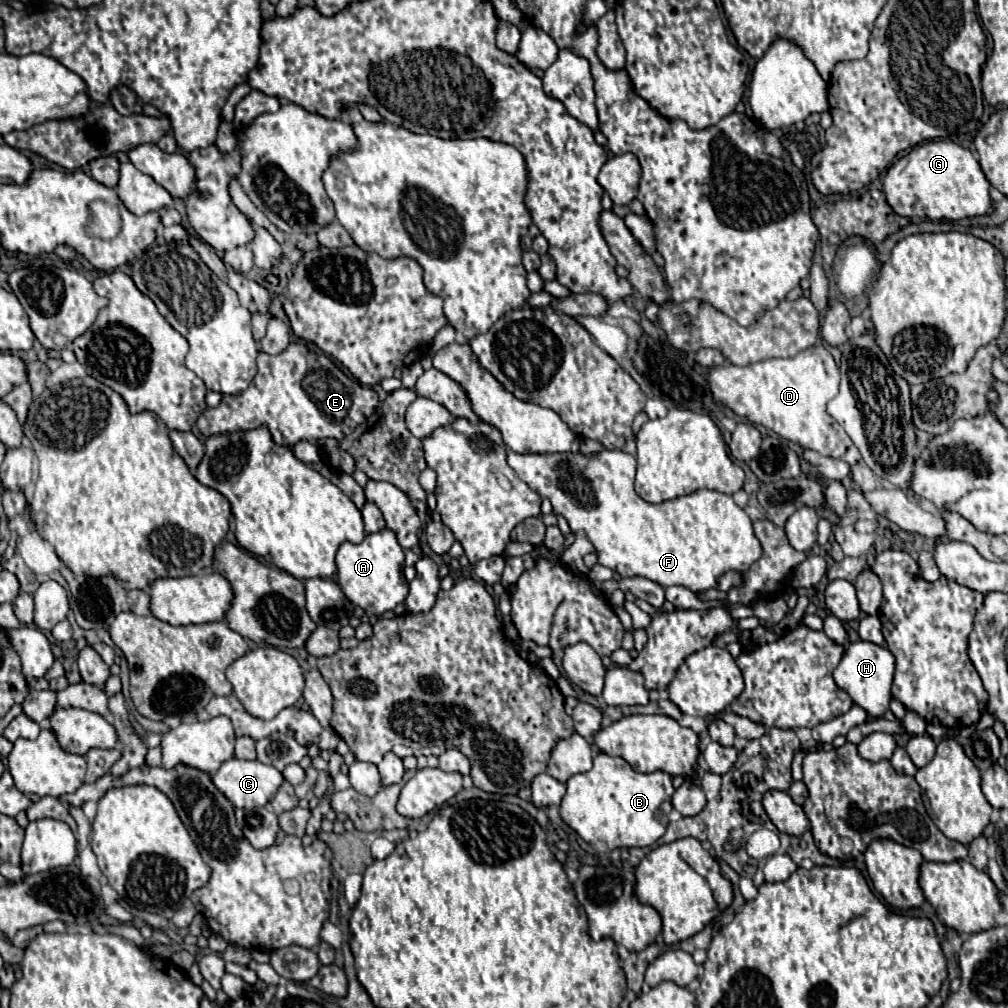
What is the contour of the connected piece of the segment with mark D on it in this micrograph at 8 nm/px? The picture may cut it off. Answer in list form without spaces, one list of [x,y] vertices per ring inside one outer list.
[[[816,344],[792,358],[768,358],[748,366],[712,366],[706,374],[716,402],[728,406],[734,414],[764,426],[778,436],[796,442],[804,450],[842,458],[852,444],[844,428],[826,412],[826,404],[838,394],[840,372],[832,354]]]

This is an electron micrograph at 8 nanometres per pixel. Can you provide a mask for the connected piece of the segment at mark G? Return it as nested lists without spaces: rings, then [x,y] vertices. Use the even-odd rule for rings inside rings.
[[[932,140],[916,146],[888,168],[882,184],[892,210],[906,218],[960,220],[992,212],[992,198],[988,194],[990,182],[986,180],[978,160],[968,148],[950,140]]]

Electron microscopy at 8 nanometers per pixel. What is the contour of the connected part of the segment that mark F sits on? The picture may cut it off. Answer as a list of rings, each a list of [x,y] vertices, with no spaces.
[[[508,450],[508,464],[532,490],[548,498],[554,514],[564,516],[572,528],[574,544],[562,554],[562,564],[575,573],[587,576],[590,569],[583,563],[584,555],[594,553],[598,564],[618,572],[620,576],[644,576],[660,586],[684,586],[692,592],[702,592],[716,586],[716,578],[728,570],[746,572],[762,554],[760,542],[754,536],[752,520],[734,504],[732,496],[714,490],[696,490],[662,504],[648,504],[634,492],[636,458],[622,450],[600,450],[596,454],[562,452],[562,454],[516,454]]]

